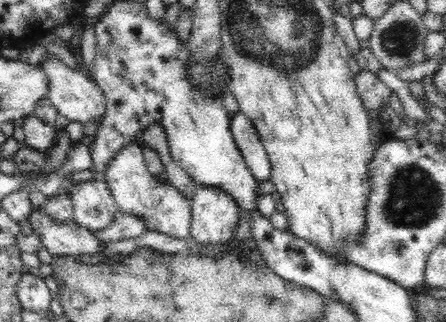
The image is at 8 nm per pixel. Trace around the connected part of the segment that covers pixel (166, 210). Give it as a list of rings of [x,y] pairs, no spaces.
[[[133,142],[121,148],[116,156],[111,158],[103,172],[120,212],[142,217],[148,230],[158,231],[180,240],[190,237],[191,201],[182,196],[170,183],[160,182],[147,169],[142,145]]]

